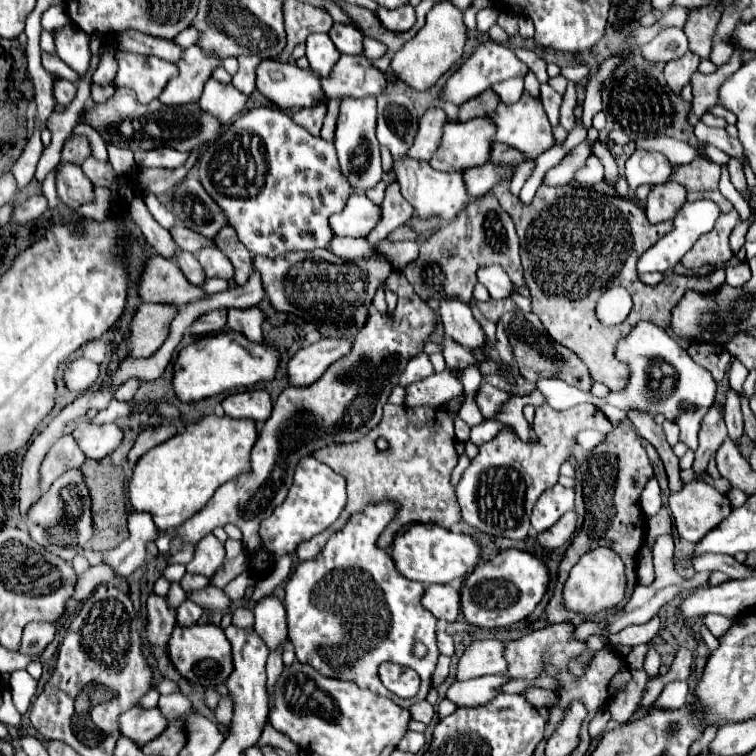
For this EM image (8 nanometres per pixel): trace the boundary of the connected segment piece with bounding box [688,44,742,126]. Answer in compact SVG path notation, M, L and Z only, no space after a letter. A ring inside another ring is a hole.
M733 44L734 52L732 58L720 66L714 74L700 74L696 72L692 78L692 94L694 94L694 102L692 102L692 110L688 112L688 122L690 126L696 126L708 108L718 105L718 88L720 84L730 75L736 72L742 65L740 48Z

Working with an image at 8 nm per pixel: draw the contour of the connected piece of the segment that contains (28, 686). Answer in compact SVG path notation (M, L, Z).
M16 670L10 676L10 690L12 690L12 700L16 710L20 714L26 714L36 694L36 680L26 670Z

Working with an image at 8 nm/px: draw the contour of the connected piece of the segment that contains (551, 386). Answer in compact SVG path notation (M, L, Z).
M640 322L624 340L618 342L616 358L630 366L630 382L622 392L598 398L591 393L571 387L558 378L540 380L536 388L544 394L546 402L556 410L565 410L574 404L590 403L598 408L612 404L620 410L634 408L658 414L658 404L670 404L670 408L666 408L666 418L675 420L680 430L680 441L685 442L690 450L696 451L702 418L714 404L716 396L716 382L712 374L706 368L698 366L688 356L688 352L672 336L668 336L664 328L658 328L650 322Z

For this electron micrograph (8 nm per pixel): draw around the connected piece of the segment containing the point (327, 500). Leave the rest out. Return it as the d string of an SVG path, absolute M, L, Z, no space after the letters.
M312 456L300 458L286 500L282 502L282 506L274 508L274 514L270 514L270 518L262 520L260 546L254 552L248 552L250 558L248 570L256 572L256 576L268 576L282 556L290 556L292 562L298 562L296 556L298 544L314 538L316 534L332 526L338 520L344 506L346 506L346 480L326 464L314 460Z

